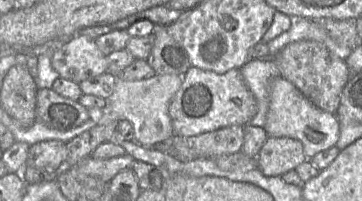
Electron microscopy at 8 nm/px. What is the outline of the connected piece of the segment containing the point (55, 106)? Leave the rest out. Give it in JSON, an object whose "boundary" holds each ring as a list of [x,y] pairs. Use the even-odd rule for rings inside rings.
{"boundary":[[[53,89],[37,92],[36,120],[49,128],[68,131],[80,127],[89,119],[88,108],[66,98]]]}

